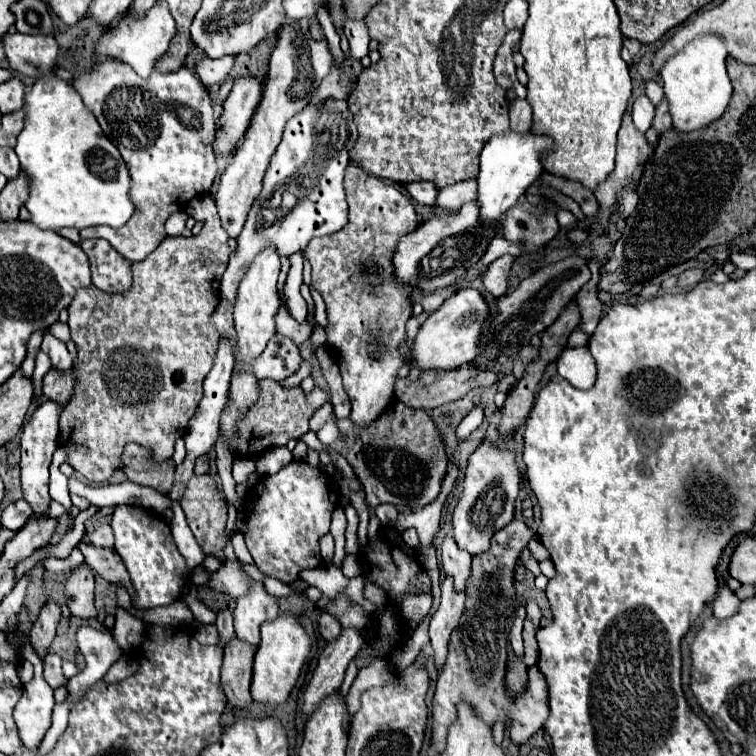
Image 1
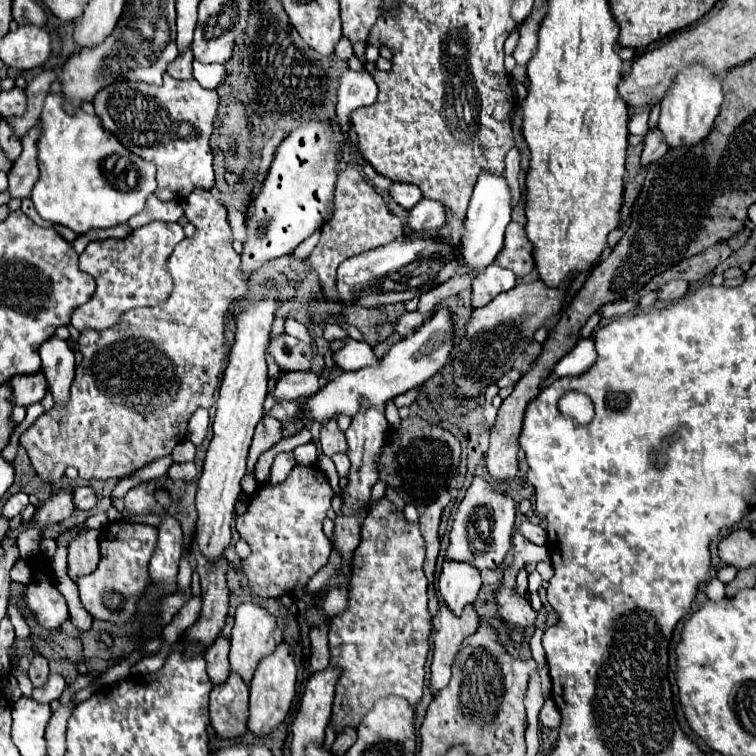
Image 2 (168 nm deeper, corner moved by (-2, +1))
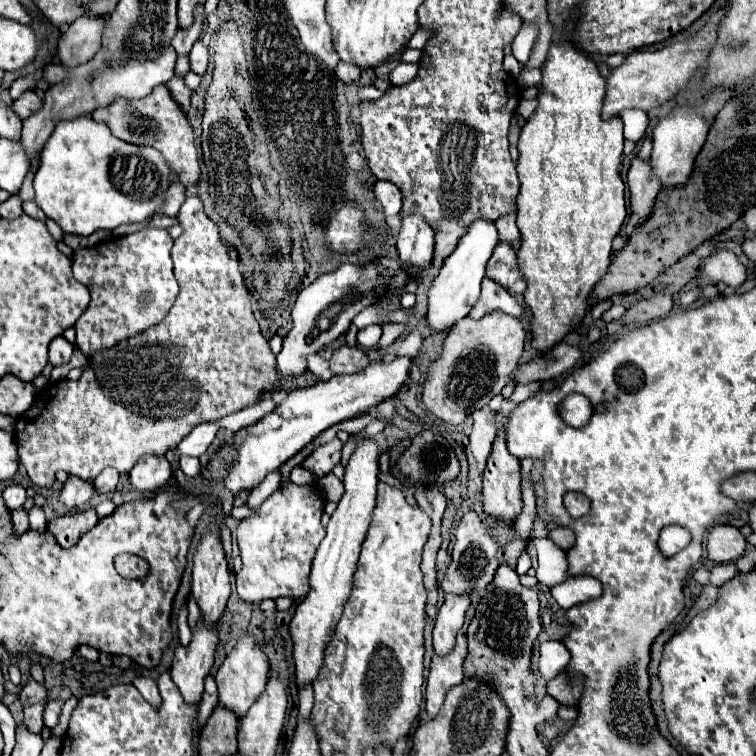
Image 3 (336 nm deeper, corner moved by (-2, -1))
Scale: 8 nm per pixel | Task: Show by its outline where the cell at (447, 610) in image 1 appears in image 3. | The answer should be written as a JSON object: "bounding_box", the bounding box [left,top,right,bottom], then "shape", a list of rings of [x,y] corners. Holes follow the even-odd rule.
{"bounding_box":[425,632,467,718],"shape":[[[459,632],[455,646],[451,648],[449,654],[445,656],[433,656],[431,660],[431,674],[427,678],[427,686],[425,686],[425,708],[429,718],[433,718],[443,700],[445,700],[445,692],[459,684],[459,680],[463,680],[463,660],[467,656],[467,640],[465,634]]]}

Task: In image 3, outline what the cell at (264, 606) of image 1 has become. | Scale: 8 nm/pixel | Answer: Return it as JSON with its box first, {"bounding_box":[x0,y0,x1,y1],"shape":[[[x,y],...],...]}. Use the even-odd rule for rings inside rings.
{"bounding_box":[215,632,269,718],"shape":[[[247,632],[239,634],[237,644],[227,654],[227,658],[221,664],[215,678],[217,678],[217,686],[219,686],[219,704],[231,708],[241,718],[255,702],[255,696],[259,696],[259,692],[263,692],[263,684],[269,678],[267,654],[263,652],[263,648],[257,644],[257,640],[251,634],[247,634]]]}

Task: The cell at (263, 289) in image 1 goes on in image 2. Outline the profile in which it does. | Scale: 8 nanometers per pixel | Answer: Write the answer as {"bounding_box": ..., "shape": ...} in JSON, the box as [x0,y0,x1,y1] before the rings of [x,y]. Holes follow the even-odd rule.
{"bounding_box":[195,282,277,562],"shape":[[[271,282],[267,286],[267,298],[255,304],[247,304],[245,312],[237,318],[235,344],[229,354],[229,364],[223,374],[223,382],[217,398],[217,414],[213,420],[213,438],[207,448],[203,462],[203,474],[197,488],[197,534],[195,544],[199,552],[209,560],[217,562],[223,558],[231,542],[231,522],[237,498],[241,494],[241,480],[245,476],[247,452],[257,422],[263,418],[263,402],[269,392],[265,348],[269,342],[269,332],[273,324],[273,312],[277,302],[273,298],[275,288]]]}

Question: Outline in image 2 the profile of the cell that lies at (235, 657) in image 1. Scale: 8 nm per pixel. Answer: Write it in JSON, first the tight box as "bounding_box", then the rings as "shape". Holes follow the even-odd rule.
{"bounding_box":[209,674,249,738],"shape":[[[229,674],[225,684],[213,686],[209,714],[217,738],[243,736],[249,716],[249,686],[237,674]]]}

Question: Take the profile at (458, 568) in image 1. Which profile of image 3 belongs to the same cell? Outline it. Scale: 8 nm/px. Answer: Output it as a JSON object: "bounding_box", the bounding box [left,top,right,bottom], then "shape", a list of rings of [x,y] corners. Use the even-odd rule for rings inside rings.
{"bounding_box":[433,594,471,654],"shape":[[[445,594],[433,628],[433,646],[437,654],[447,654],[455,644],[455,634],[465,622],[465,612],[471,604],[471,594]]]}

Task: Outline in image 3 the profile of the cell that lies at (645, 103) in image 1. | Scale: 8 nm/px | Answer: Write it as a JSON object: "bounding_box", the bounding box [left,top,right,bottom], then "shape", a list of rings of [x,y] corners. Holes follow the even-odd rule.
{"bounding_box":[619,110,649,142],"shape":[[[627,110],[627,112],[621,112],[619,118],[625,124],[625,138],[627,140],[639,142],[645,136],[649,120],[647,120],[647,114],[643,110]]]}

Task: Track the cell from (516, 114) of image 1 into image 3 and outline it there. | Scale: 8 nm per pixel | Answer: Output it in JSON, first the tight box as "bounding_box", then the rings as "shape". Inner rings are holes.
{"bounding_box":[497,208,519,242],"shape":[[[517,208],[505,216],[501,216],[497,220],[497,228],[499,228],[499,236],[501,240],[507,242],[515,242],[519,238],[519,230],[517,230]]]}

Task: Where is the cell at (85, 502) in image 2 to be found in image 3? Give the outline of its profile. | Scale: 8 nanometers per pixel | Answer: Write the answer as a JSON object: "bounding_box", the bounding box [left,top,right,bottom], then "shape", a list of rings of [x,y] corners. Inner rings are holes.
{"bounding_box":[93,468,119,496],"shape":[[[107,468],[105,472],[101,472],[101,474],[93,480],[95,494],[99,494],[99,496],[109,496],[111,492],[115,492],[117,480],[119,480],[119,472],[115,472],[113,468]]]}

